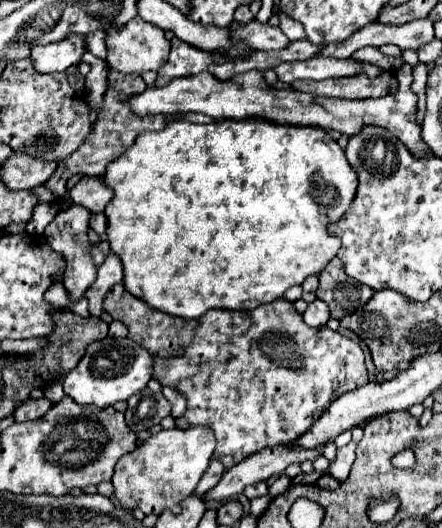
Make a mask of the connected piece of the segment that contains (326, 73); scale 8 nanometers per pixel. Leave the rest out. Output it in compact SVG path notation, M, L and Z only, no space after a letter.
M315 56L309 60L279 64L274 71L281 82L291 84L293 80L325 80L325 78L339 78L339 76L355 76L357 72L377 76L381 68L367 62L355 62L351 58L337 60L337 58Z

